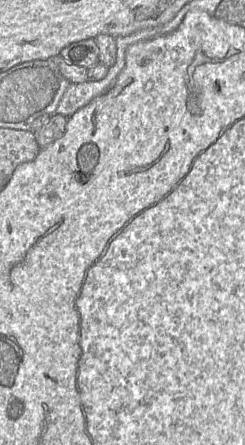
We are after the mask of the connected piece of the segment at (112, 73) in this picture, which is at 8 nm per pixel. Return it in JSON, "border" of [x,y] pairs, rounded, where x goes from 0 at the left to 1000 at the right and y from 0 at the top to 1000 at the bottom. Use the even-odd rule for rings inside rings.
{"border":[[[641,58],[514,79],[514,83],[490,92],[473,139],[437,169],[396,182],[355,182],[322,189],[290,187],[261,209],[229,254],[282,265],[327,243],[351,238],[388,220],[429,211],[465,191],[482,169],[510,148],[518,108],[539,99],[576,94],[576,85],[633,76],[649,76],[649,61]]]}

